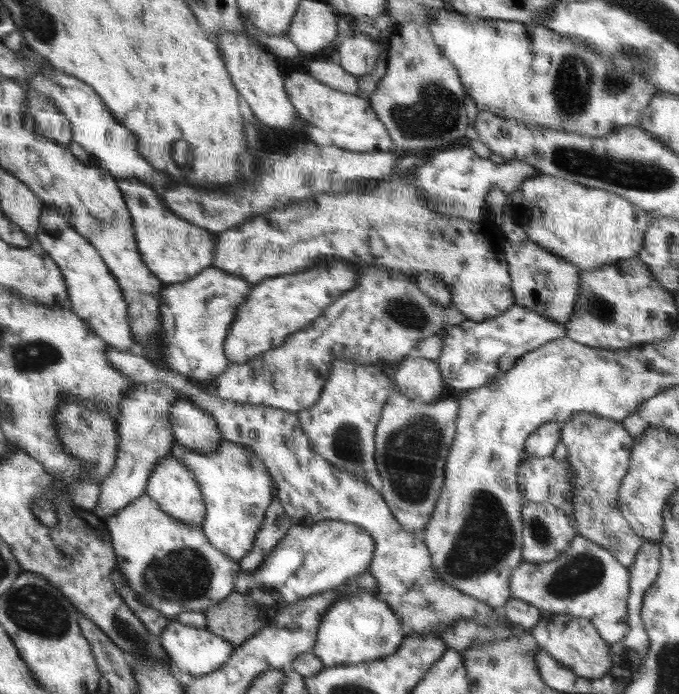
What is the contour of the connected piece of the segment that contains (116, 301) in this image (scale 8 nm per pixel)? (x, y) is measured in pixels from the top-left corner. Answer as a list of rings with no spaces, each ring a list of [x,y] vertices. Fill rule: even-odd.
[[[56,210],[42,216],[37,239],[62,271],[68,291],[68,304],[72,312],[78,318],[82,318],[90,326],[90,330],[96,336],[100,336],[109,348],[116,348],[120,352],[133,350],[134,338],[128,322],[127,304],[116,278],[94,245],[90,244],[85,236],[69,227],[64,217],[61,211],[56,212]]]

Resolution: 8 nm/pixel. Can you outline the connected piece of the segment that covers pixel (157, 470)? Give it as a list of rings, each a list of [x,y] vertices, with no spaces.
[[[170,453],[163,460],[160,460],[151,470],[145,494],[156,501],[160,505],[160,509],[178,519],[178,521],[201,527],[206,514],[205,502],[194,473],[186,467],[184,461],[175,458]]]

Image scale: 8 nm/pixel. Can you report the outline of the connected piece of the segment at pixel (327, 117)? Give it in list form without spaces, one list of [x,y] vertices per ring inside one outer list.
[[[287,72],[283,80],[286,94],[301,118],[321,128],[330,136],[332,144],[347,151],[367,153],[386,152],[394,146],[384,123],[366,99],[331,88],[307,73]]]

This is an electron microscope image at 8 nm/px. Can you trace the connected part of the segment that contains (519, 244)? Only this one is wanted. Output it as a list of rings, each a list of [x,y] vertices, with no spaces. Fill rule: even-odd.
[[[509,224],[504,226],[504,230],[504,254],[508,263],[515,303],[540,314],[542,318],[565,324],[574,313],[581,271],[574,268],[570,262],[546,252],[542,246],[528,239],[520,228]]]

